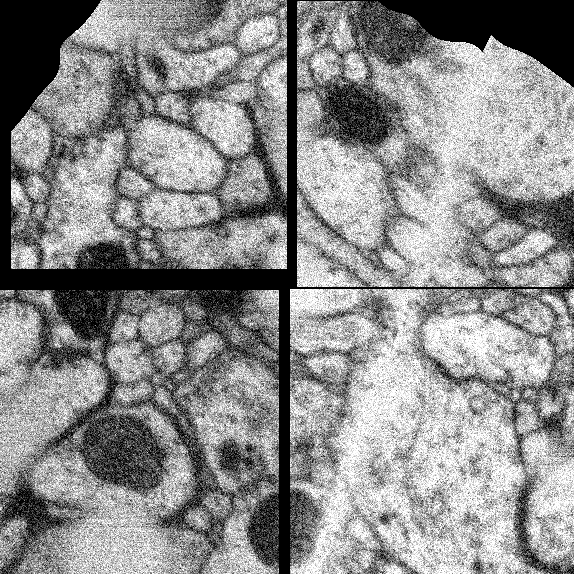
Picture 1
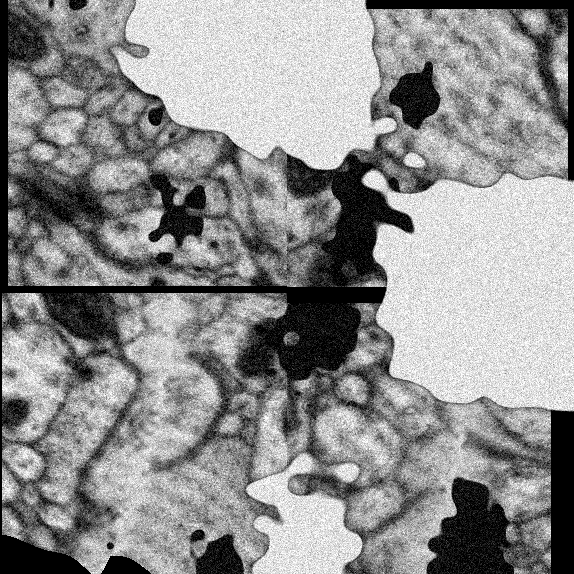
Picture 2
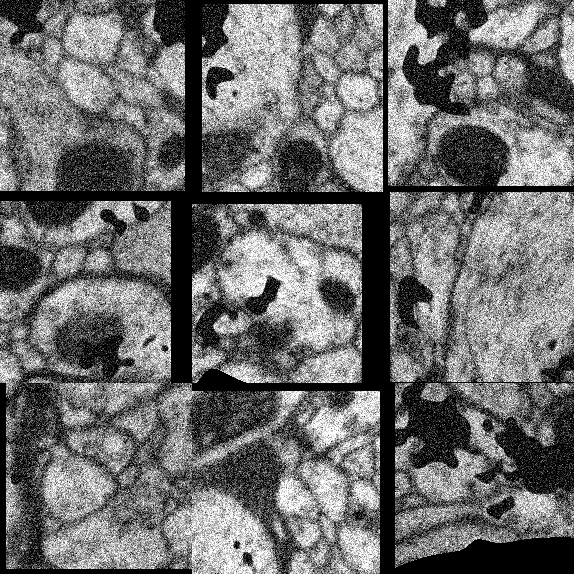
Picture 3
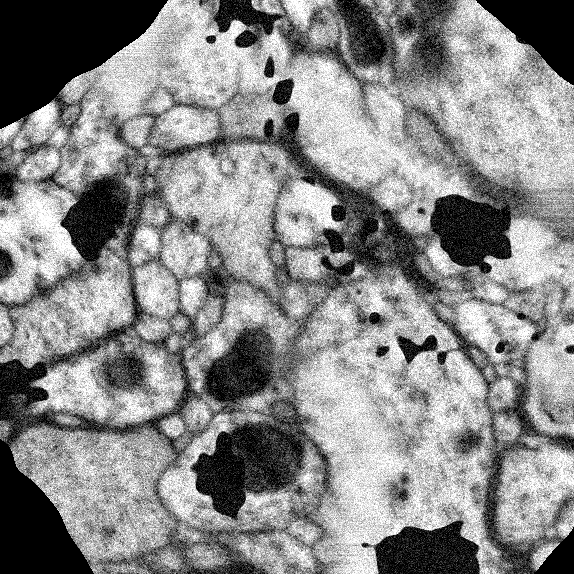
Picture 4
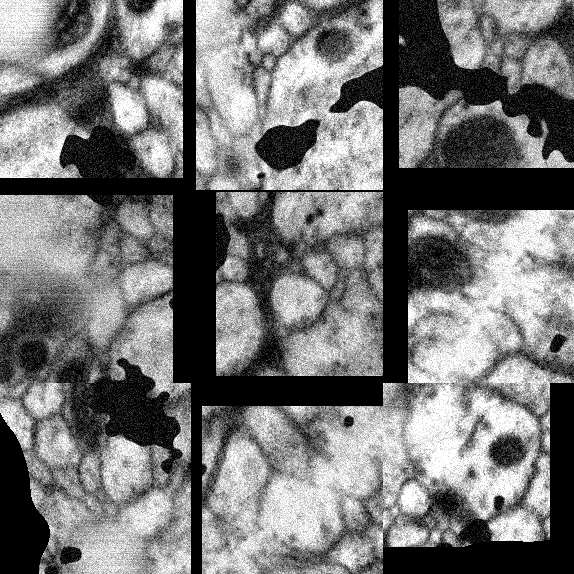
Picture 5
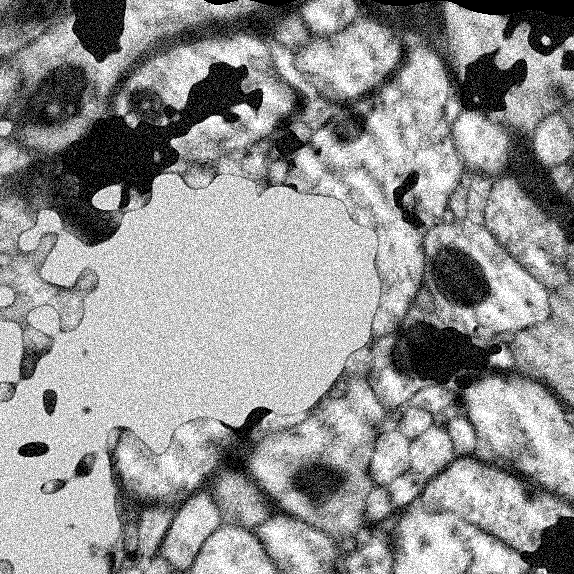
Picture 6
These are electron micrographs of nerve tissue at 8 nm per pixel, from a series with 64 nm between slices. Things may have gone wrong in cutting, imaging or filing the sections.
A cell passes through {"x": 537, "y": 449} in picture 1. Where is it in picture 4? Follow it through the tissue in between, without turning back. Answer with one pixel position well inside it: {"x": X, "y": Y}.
{"x": 506, "y": 428}

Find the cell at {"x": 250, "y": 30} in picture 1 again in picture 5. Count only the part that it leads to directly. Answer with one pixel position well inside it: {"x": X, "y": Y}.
{"x": 145, "y": 518}

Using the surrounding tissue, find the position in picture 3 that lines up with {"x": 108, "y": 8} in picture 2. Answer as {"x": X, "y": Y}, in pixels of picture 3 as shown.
{"x": 241, "y": 77}

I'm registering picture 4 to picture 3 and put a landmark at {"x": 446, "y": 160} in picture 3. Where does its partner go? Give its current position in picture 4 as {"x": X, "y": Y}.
{"x": 278, "y": 435}

